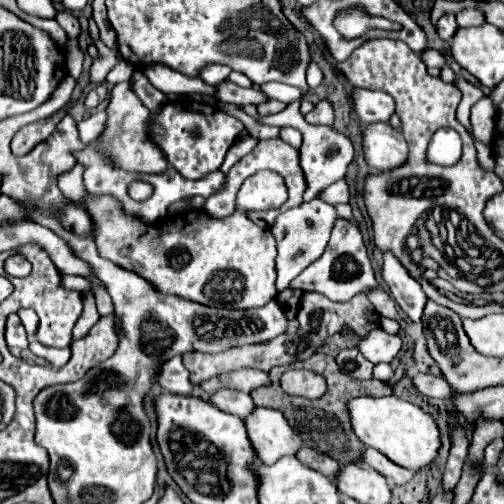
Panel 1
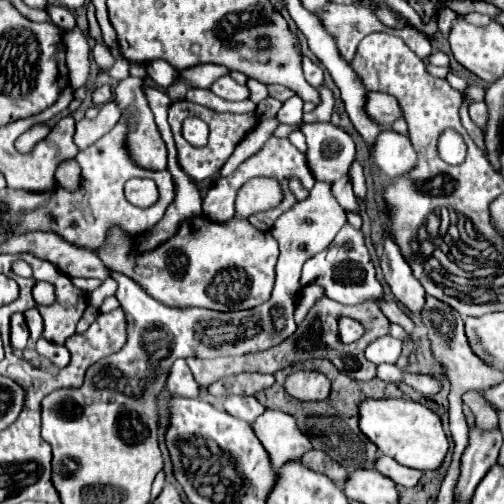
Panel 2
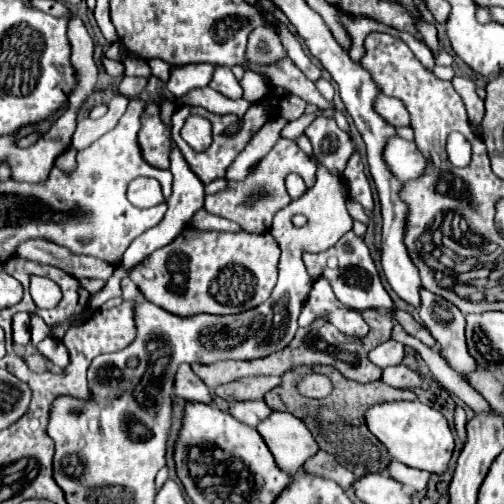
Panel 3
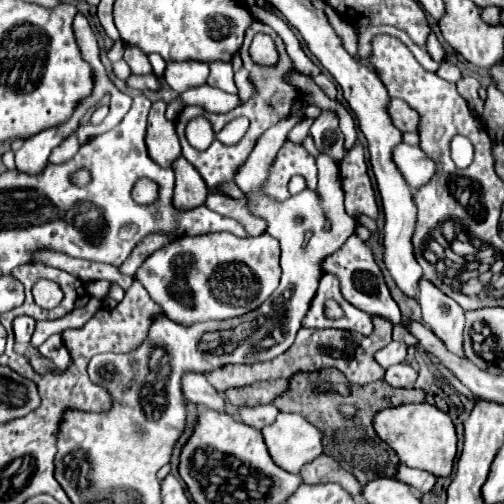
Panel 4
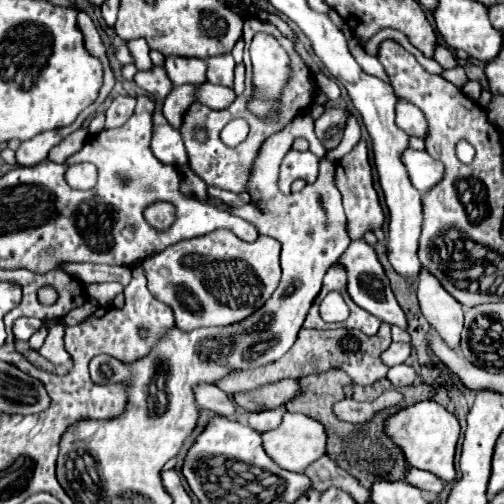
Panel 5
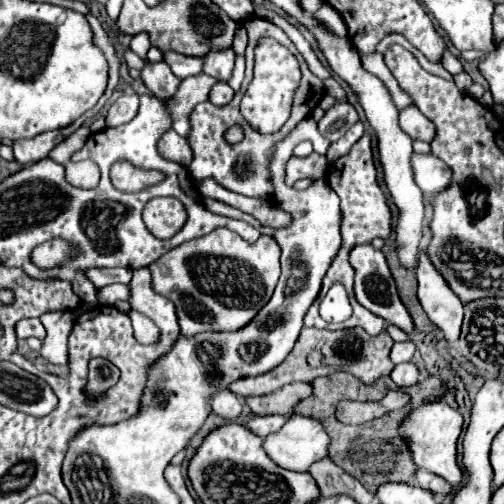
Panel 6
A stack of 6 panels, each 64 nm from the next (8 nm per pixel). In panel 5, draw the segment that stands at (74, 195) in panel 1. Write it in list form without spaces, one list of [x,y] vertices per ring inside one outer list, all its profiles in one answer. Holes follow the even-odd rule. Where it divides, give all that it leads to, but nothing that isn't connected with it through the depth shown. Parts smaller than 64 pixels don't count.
[[[84,128],[72,132],[68,138],[64,138],[58,146],[52,148],[52,152],[48,154],[48,158],[50,160],[66,160],[68,156],[72,156],[74,152],[78,152],[82,148],[84,138],[86,138],[86,130]],[[216,230],[176,242],[142,262],[148,290],[172,308],[176,326],[184,332],[202,326],[226,326],[250,316],[280,282],[280,244],[270,236],[244,242],[230,230]]]

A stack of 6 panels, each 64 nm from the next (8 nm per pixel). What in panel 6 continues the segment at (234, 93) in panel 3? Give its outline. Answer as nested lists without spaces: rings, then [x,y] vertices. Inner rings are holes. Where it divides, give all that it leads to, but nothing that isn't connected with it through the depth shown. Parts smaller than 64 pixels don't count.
[[[210,52],[204,58],[204,74],[220,80],[220,82],[228,82],[232,76],[232,68],[234,68],[234,52]]]

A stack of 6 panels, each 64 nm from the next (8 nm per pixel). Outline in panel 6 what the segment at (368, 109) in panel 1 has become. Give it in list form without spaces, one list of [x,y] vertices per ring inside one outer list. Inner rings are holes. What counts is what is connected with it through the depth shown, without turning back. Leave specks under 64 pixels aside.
[[[408,106],[400,112],[400,128],[404,132],[408,132],[408,136],[412,136],[412,138],[432,142],[432,136],[434,136],[432,122],[428,118],[424,118],[416,106]]]

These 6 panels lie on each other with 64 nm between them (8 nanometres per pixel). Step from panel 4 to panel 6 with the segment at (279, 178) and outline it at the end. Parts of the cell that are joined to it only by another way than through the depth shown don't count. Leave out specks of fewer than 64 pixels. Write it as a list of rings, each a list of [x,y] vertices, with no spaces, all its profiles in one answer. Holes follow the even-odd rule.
[[[310,154],[306,158],[292,156],[286,164],[286,186],[292,186],[300,178],[318,180],[326,170],[328,170],[326,156],[320,154]]]

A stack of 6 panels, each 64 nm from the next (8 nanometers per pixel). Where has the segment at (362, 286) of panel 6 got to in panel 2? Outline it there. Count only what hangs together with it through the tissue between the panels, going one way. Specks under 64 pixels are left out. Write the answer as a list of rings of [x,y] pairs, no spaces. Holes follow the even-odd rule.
[[[348,222],[340,228],[334,242],[324,250],[324,254],[314,256],[306,262],[300,282],[302,286],[310,286],[310,284],[322,286],[326,296],[340,304],[360,304],[364,300],[382,298],[382,286],[376,280],[376,270],[370,260],[368,248],[364,244],[364,236],[360,230],[352,228]]]

